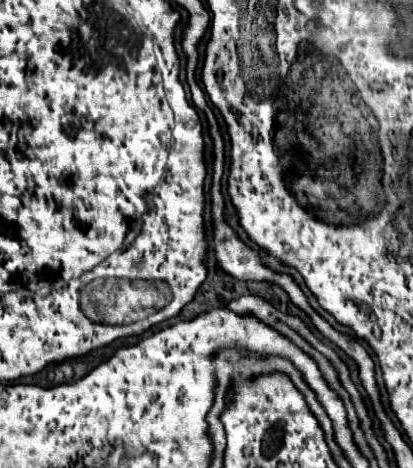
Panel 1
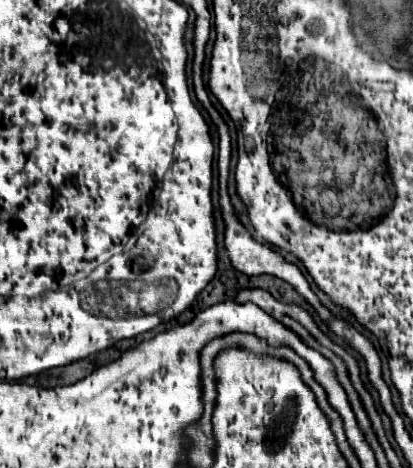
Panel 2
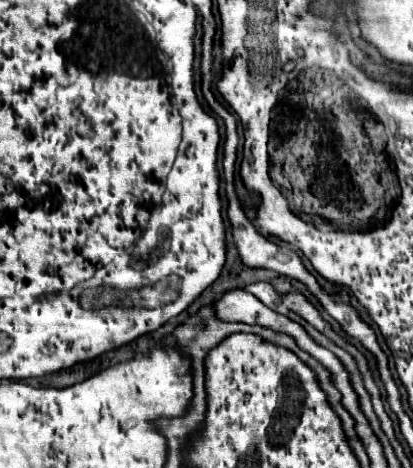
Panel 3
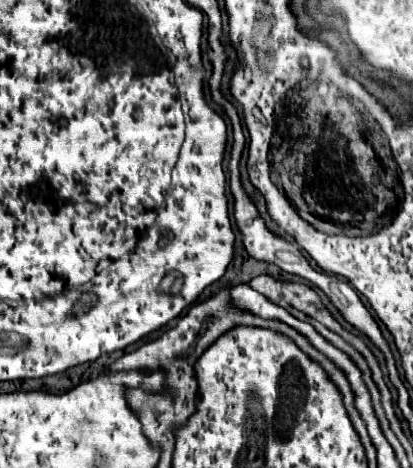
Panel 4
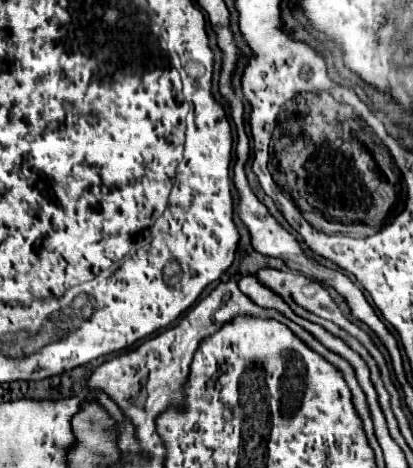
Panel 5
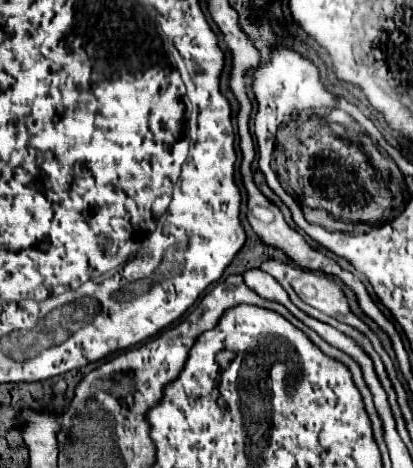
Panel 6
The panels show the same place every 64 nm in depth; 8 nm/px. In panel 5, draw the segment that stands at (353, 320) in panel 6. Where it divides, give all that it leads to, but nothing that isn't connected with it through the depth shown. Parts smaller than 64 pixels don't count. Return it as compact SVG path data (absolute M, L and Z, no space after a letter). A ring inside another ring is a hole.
M262 268L260 272L258 272L258 280L260 280L260 284L264 284L266 288L270 288L270 290L276 290L278 294L282 294L282 298L284 298L284 302L298 314L298 316L302 316L302 318L306 318L306 320L310 320L310 322L322 322L322 318L324 320L330 320L330 322L334 322L332 324L332 330L334 332L342 332L344 334L344 330L350 334L350 336L354 336L370 354L372 354L372 358L376 360L376 364L378 364L378 368L380 368L380 374L382 374L382 378L384 380L388 380L388 382L392 382L392 376L390 376L390 370L388 370L388 366L386 366L386 360L384 360L384 356L380 354L380 350L374 346L374 342L370 340L370 336L364 332L364 330L360 330L356 324L352 324L348 318L344 318L342 314L340 314L340 310L338 310L338 306L334 304L334 300L330 298L330 290L326 288L326 286L322 286L320 282L316 282L316 280L312 280L312 278L306 278L306 276L302 276L302 274L298 274L298 272L280 272L280 270L272 270L272 268ZM274 284L280 284L280 286L276 286L274 288ZM284 286L284 288L282 288ZM284 290L288 292L288 294L284 294ZM302 306L302 308L300 308ZM306 308L306 310L304 310ZM316 314L316 316L314 316ZM320 316L320 318L318 318ZM340 326L340 328L338 328Z

